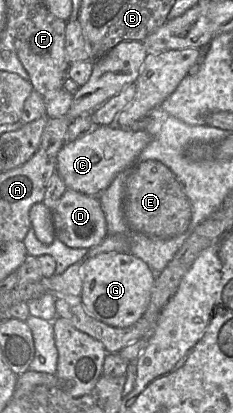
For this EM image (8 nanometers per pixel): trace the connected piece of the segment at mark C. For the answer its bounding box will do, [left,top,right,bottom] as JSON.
[56,126,150,196]

